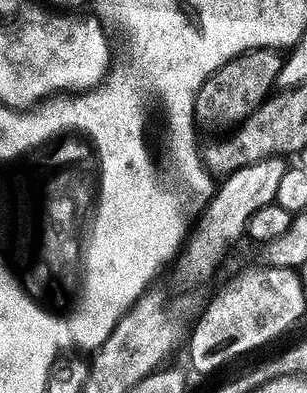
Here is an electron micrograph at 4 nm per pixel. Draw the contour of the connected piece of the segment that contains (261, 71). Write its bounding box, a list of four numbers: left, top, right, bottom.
[196,49,284,130]

